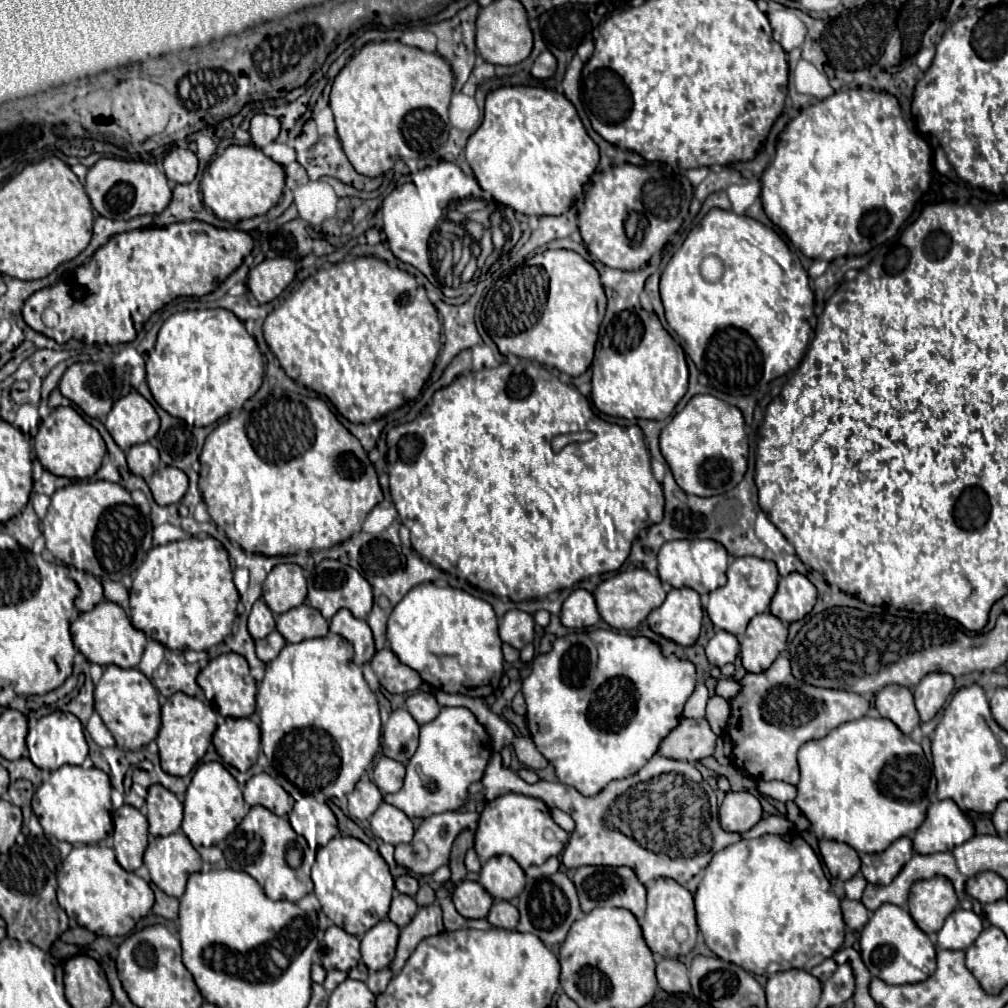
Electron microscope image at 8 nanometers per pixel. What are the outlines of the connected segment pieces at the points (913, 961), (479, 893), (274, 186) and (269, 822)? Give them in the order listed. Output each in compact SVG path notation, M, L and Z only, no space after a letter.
M895 904L879 906L859 938L861 958L867 970L887 984L915 984L923 982L935 970L935 946L929 936L913 922L911 914Z
M463 880L453 892L453 904L465 918L485 918L491 910L493 898L479 882Z
M229 146L217 160L213 160L201 178L203 204L209 206L217 218L235 224L237 220L265 214L277 204L285 186L285 170L255 146Z
M253 806L241 824L225 840L225 860L233 870L247 872L265 890L271 900L291 900L299 902L305 894L313 890L309 878L311 864L315 862L315 852L309 850L303 836L295 834L289 820L275 816L263 806Z

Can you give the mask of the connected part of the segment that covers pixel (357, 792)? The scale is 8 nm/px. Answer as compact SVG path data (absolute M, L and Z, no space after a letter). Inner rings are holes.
M361 778L355 790L349 794L349 814L357 820L367 820L373 816L381 802L383 802L381 790L369 778Z

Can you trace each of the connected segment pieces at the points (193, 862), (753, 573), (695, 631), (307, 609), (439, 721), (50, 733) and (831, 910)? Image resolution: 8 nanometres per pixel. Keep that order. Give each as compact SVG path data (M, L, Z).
M175 832L169 836L151 838L145 852L145 866L149 868L151 880L167 892L167 896L179 898L185 892L189 874L201 870L201 856L191 846L187 836Z
M757 556L735 558L727 570L727 584L709 594L707 616L711 618L711 622L717 628L727 630L735 636L741 636L745 632L749 620L769 608L769 602L777 588L777 578L779 578L777 566L771 560L763 560Z
M673 588L665 602L647 618L653 632L681 646L695 644L701 632L701 620L703 606L699 594L693 588Z
M301 604L277 616L277 632L281 632L287 642L301 642L307 638L327 636L329 622L319 610L311 608L309 604Z
M445 706L445 708L441 708L441 714L433 722L427 722L421 726L419 748L407 764L405 784L399 792L385 794L385 802L397 806L409 818L427 818L431 814L457 810L465 804L469 784L483 778L489 758L491 758L491 740L489 740L489 734L485 732L485 728L477 722L477 718L467 708L447 708Z
M53 712L49 716L43 716L37 720L37 740L35 746L29 748L31 762L41 768L41 770L57 770L63 764L73 764L79 766L87 758L87 740L83 734L83 724L79 722L77 716L65 714L65 712Z
M795 832L783 836L765 834L761 838L741 840L719 850L703 870L703 880L695 892L695 910L699 930L711 952L751 974L791 968L809 972L815 964L831 958L845 940L845 922L839 898L831 890L817 854Z

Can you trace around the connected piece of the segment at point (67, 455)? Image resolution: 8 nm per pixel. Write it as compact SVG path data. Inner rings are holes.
M57 406L49 414L47 420L41 422L39 432L35 436L35 452L39 462L43 464L45 470L57 474L57 476L67 476L67 478L91 478L101 466L101 460L107 452L107 446L91 424L83 420L83 416L71 408L71 406Z

